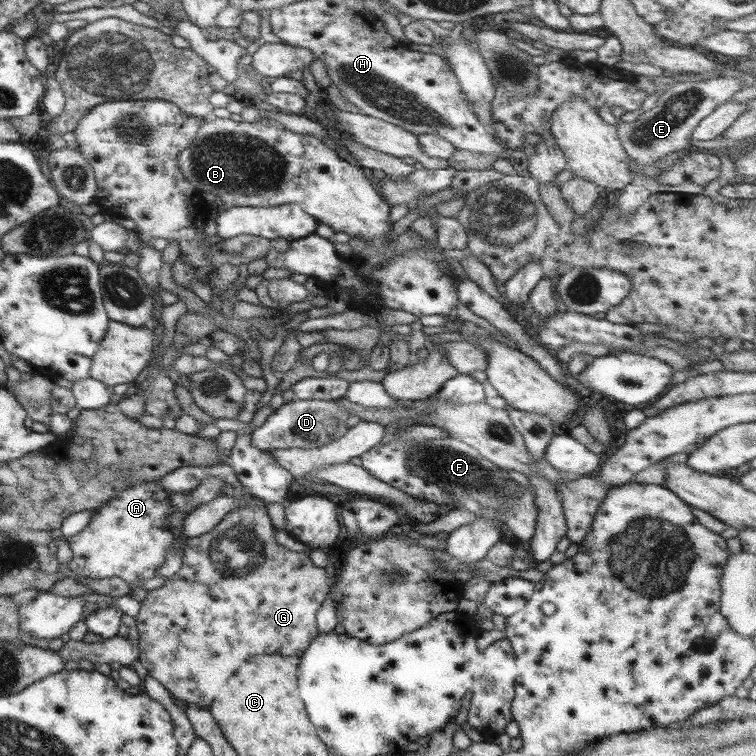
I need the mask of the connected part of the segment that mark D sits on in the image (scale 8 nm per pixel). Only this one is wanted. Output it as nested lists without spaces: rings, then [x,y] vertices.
[[[296,400],[283,403],[267,416],[263,424],[250,433],[250,444],[258,450],[284,450],[285,448],[318,448],[331,440],[339,440],[347,431],[344,422],[349,414],[339,402],[327,400]]]

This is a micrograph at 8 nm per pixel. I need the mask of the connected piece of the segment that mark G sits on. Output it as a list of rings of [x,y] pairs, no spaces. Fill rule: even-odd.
[[[225,462],[217,463],[215,465],[207,465],[203,467],[198,466],[184,466],[176,468],[162,477],[157,479],[157,484],[163,488],[163,490],[169,490],[169,492],[182,492],[184,489],[194,488],[199,486],[199,483],[203,478],[219,478],[223,482],[223,491],[220,496],[229,496],[233,498],[235,502],[241,502],[241,507],[233,507],[229,509],[225,516],[217,523],[209,532],[187,539],[183,543],[182,558],[179,570],[175,574],[171,574],[165,579],[165,582],[161,587],[147,590],[145,597],[141,600],[140,607],[137,615],[134,617],[135,626],[139,634],[138,648],[138,662],[147,670],[148,676],[153,678],[161,687],[165,689],[165,692],[169,692],[173,699],[183,701],[187,705],[194,705],[198,708],[208,709],[215,696],[218,694],[220,689],[223,687],[226,681],[238,670],[239,666],[244,664],[247,659],[251,659],[255,656],[260,655],[278,655],[278,656],[293,656],[301,657],[303,652],[308,649],[309,644],[317,636],[319,630],[317,630],[316,612],[321,606],[327,592],[329,592],[329,586],[333,584],[334,577],[327,577],[325,570],[311,564],[308,553],[309,549],[302,550],[300,552],[291,551],[282,545],[279,545],[273,538],[275,529],[267,517],[267,504],[262,500],[256,499],[255,497],[247,493],[247,489],[239,483],[231,465],[227,465]]]

